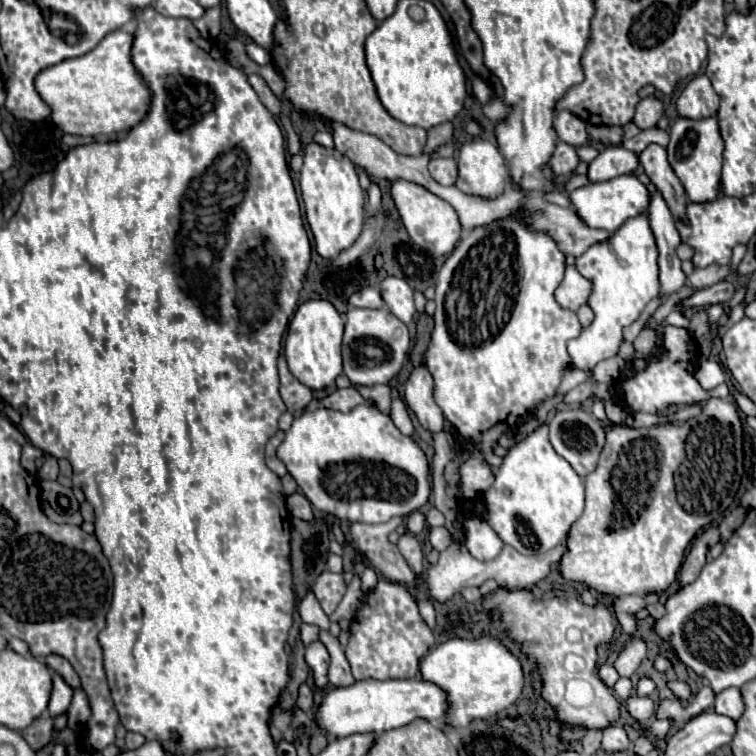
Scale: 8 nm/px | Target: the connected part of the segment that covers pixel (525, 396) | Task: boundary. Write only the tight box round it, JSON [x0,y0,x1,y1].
[425,212,583,562]

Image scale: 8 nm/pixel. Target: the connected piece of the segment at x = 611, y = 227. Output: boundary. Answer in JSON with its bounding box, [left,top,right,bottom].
[571,174,651,232]

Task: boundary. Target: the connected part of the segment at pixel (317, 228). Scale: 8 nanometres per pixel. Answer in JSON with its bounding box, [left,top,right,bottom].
[299,142,365,258]

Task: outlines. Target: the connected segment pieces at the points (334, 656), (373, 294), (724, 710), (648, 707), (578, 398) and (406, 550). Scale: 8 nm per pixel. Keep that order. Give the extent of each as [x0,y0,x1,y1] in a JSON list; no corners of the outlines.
[[319,630,355,688],[349,288,383,308],[713,688,745,720],[627,696,655,722],[565,370,597,404],[397,534,423,576]]

